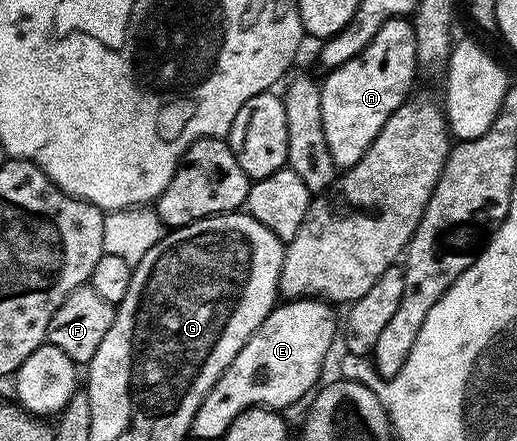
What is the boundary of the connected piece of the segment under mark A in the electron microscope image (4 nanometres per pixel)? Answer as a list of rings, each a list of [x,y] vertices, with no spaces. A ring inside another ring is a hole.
[[[395,17],[386,23],[382,23],[382,31],[370,39],[370,43],[354,59],[342,63],[338,68],[331,70],[327,74],[328,78],[320,85],[320,98],[322,99],[322,131],[326,133],[326,143],[330,149],[330,155],[334,159],[337,170],[348,169],[374,143],[378,131],[394,115],[394,111],[408,100],[413,92],[412,80],[418,74],[416,64],[416,44],[414,43],[414,31],[412,22],[408,17]]]

